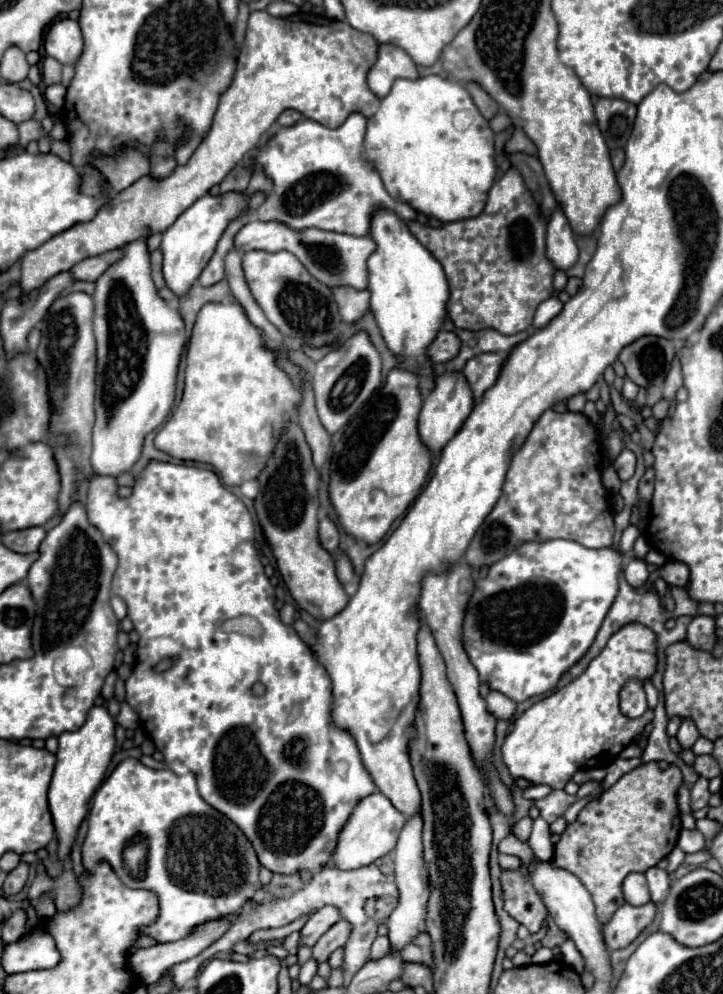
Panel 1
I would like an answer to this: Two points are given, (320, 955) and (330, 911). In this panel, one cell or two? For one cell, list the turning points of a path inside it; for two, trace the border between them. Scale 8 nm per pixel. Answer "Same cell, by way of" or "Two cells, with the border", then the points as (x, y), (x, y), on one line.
Two cells, with the border (313, 947), (322, 937), (322, 934), (325, 934), (341, 919)

